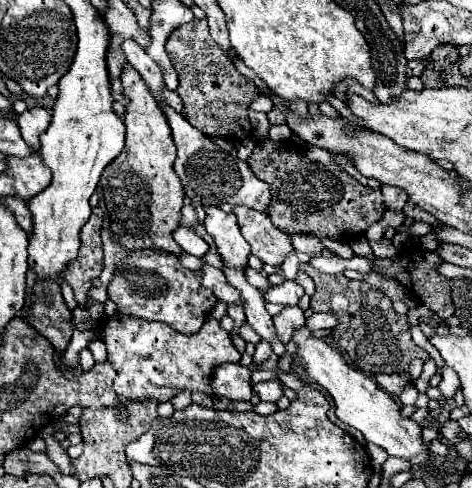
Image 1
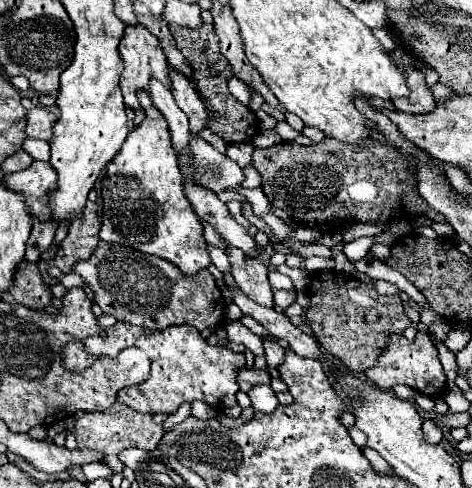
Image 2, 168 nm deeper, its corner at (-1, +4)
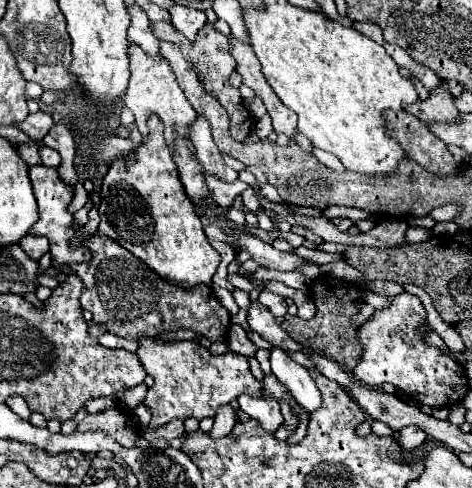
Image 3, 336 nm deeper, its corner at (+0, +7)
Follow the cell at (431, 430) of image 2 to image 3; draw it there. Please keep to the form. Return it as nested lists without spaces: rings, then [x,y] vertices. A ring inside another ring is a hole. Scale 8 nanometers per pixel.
[[[408,425],[408,427],[402,427],[398,431],[398,443],[402,445],[402,449],[416,449],[418,445],[422,445],[426,441],[426,433],[422,429],[418,429],[416,425]]]

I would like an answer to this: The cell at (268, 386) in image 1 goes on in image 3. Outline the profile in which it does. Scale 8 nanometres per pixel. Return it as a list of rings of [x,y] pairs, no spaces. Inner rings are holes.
[[[242,395],[238,397],[238,405],[240,409],[254,421],[258,421],[262,425],[262,429],[266,429],[266,433],[276,433],[276,429],[284,423],[282,413],[280,413],[280,403],[274,399],[266,399],[266,397],[248,397]]]

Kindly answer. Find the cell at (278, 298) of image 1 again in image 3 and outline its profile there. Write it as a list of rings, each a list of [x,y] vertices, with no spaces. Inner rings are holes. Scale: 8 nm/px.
[[[262,291],[260,297],[258,297],[258,301],[260,301],[262,305],[266,305],[266,309],[270,309],[270,313],[272,313],[274,317],[284,317],[284,315],[286,315],[286,301],[284,301],[284,297],[274,295],[274,293],[270,293],[270,291]]]

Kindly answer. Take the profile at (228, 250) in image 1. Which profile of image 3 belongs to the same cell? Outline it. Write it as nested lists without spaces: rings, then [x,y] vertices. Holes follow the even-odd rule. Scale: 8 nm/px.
[[[254,301],[254,303],[250,305],[248,323],[250,323],[250,329],[256,331],[258,335],[262,335],[272,347],[284,349],[286,353],[300,351],[300,345],[284,333],[284,329],[276,323],[276,319],[270,315],[270,311],[268,311],[262,303],[256,303],[256,301]]]

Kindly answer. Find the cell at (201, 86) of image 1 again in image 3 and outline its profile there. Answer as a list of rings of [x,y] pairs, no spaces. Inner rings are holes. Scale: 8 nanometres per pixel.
[[[156,23],[156,25],[152,25],[152,31],[154,31],[154,35],[156,35],[160,41],[172,41],[172,43],[176,43],[176,45],[182,49],[182,55],[190,61],[190,65],[192,65],[194,71],[198,73],[198,79],[202,81],[202,87],[204,87],[212,97],[216,97],[216,99],[220,101],[220,105],[228,111],[232,137],[234,137],[236,141],[244,141],[244,139],[248,137],[248,133],[252,131],[254,119],[252,119],[252,115],[244,109],[240,91],[228,83],[228,77],[230,77],[230,73],[232,73],[234,67],[236,67],[236,61],[234,61],[234,57],[230,55],[228,37],[224,37],[224,35],[222,35],[218,29],[214,29],[214,25],[210,25],[210,23],[206,23],[206,25],[200,29],[200,33],[198,33],[198,37],[196,37],[194,41],[188,41],[186,37],[182,37],[182,33],[178,33],[172,23]]]

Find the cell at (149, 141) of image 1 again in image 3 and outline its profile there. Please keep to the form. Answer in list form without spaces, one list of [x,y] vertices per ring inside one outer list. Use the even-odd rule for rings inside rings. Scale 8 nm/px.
[[[156,115],[148,119],[148,129],[150,135],[136,151],[138,161],[134,165],[126,165],[124,161],[112,163],[104,177],[98,207],[102,217],[98,233],[114,239],[154,269],[158,277],[182,289],[192,289],[198,283],[212,287],[212,275],[218,269],[220,253],[212,249],[204,235],[194,205],[178,177],[172,151],[164,141],[164,125]]]

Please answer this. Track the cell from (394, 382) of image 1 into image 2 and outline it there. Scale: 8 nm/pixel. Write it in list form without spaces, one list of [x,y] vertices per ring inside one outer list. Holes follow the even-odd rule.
[[[417,334],[413,342],[409,342],[405,336],[391,336],[387,352],[379,356],[379,362],[373,368],[365,370],[365,376],[369,382],[377,384],[383,390],[391,390],[395,384],[405,384],[427,396],[441,396],[445,386],[445,374],[437,348],[427,334]]]

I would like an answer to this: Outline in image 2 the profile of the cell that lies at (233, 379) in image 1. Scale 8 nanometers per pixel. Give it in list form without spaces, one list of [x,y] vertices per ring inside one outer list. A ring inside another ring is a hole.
[[[241,368],[237,372],[237,384],[241,392],[249,392],[255,384],[269,384],[271,376],[267,370],[255,370],[255,368]]]

